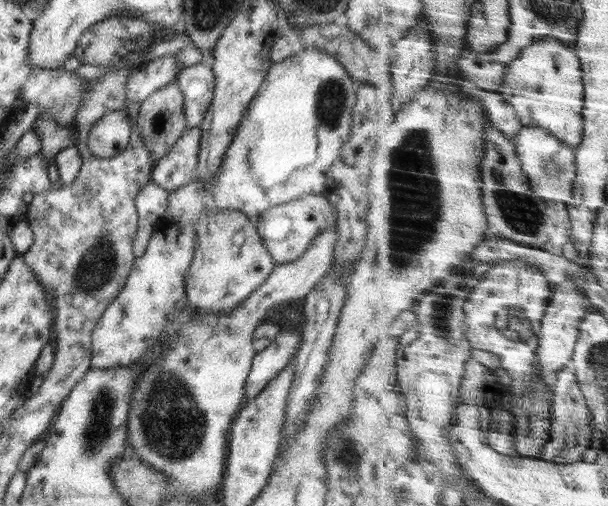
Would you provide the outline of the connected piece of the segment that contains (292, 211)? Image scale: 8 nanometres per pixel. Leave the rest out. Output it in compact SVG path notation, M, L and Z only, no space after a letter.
M323 193L308 194L296 200L290 200L286 204L272 206L260 214L255 221L255 226L272 259L279 265L292 263L298 259L308 249L308 245L322 233L322 229L335 225L335 222L337 222L336 208Z

